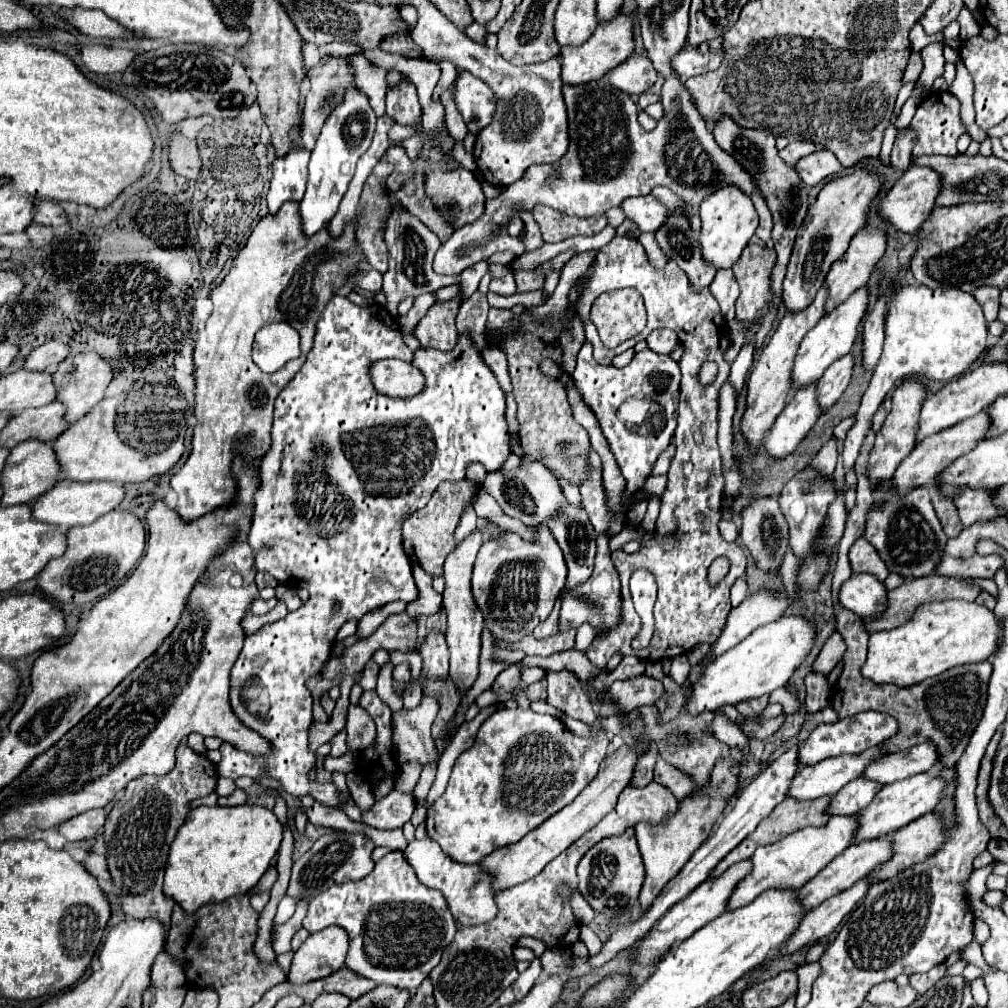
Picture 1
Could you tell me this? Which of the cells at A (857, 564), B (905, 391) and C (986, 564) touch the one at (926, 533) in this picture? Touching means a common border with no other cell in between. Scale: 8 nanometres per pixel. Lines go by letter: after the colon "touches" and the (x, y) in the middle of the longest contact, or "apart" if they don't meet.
A: touches (877, 553)
B: touches (880, 484)
C: touches (939, 562)

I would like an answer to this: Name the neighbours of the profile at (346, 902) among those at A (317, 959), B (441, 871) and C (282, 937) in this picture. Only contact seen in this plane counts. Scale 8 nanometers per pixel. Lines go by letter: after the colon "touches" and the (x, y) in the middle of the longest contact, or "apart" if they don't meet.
A: touches (344, 931)
B: touches (428, 886)
C: touches (306, 913)

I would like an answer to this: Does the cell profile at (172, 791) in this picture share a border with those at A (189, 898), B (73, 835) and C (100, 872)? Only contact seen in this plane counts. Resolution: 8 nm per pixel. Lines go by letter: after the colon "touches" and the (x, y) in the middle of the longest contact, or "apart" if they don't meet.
A: touches (166, 861)
B: touches (104, 824)
C: touches (108, 868)

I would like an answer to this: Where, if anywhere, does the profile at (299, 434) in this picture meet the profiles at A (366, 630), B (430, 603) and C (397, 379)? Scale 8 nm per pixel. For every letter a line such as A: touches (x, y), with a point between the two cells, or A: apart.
A: touches (383, 606)
B: touches (414, 583)
C: touches (403, 361)

